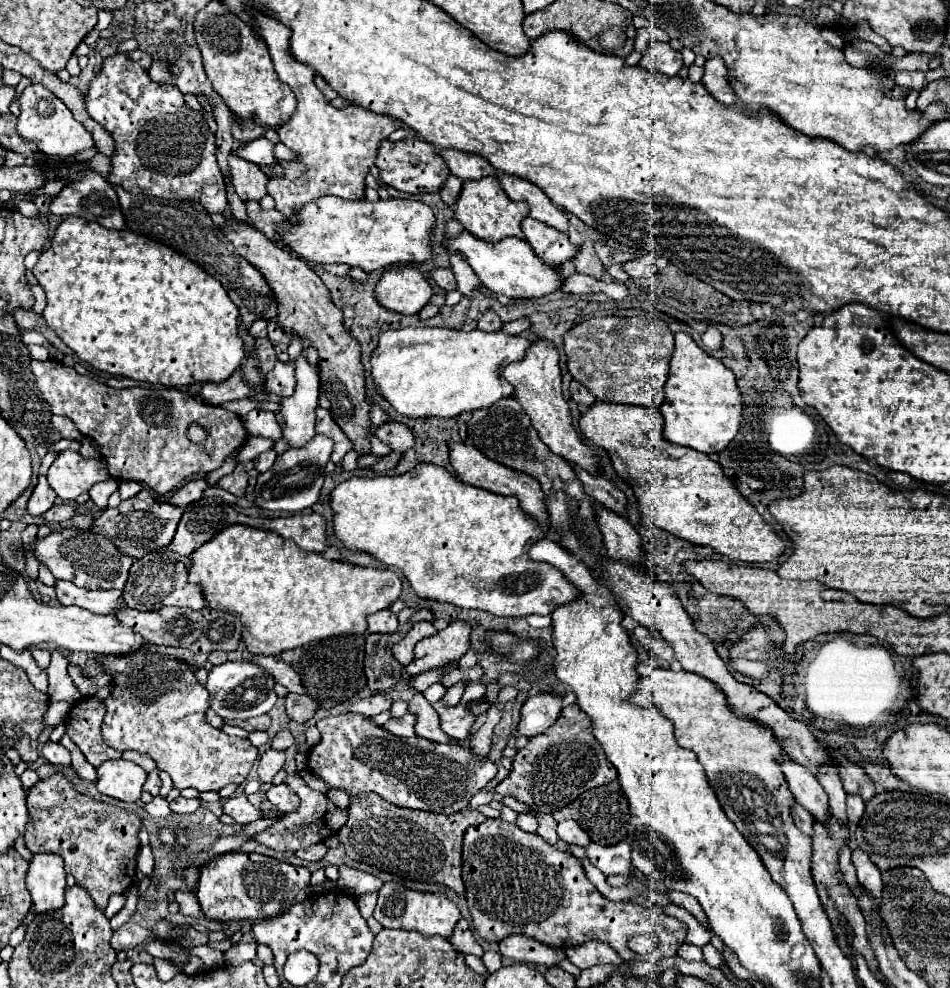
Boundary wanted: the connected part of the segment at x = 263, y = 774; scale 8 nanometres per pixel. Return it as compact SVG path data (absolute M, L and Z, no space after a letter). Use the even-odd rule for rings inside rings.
M268 748L262 758L260 758L260 764L258 764L258 776L264 784L270 784L272 778L280 772L280 768L284 766L284 752L276 752L272 748Z

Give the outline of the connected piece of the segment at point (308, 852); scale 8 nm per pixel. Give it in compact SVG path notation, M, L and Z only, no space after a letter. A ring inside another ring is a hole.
M318 842L318 844L314 844L314 846L308 846L308 848L302 848L302 850L296 850L296 856L300 856L300 858L304 858L304 860L322 860L324 858L324 854L326 854L326 844L324 842Z

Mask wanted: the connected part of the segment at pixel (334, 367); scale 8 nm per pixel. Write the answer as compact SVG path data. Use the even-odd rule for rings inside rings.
M226 218L220 226L226 232L226 238L234 244L236 252L246 258L268 282L278 302L278 326L290 334L300 336L318 350L318 368L320 368L320 406L330 410L336 424L350 436L354 450L358 454L368 454L370 450L370 404L366 402L364 392L364 368L360 362L360 344L352 332L344 326L342 310L332 302L330 290L326 284L306 266L304 260L292 256L284 248L266 240L266 236L256 230L250 222Z

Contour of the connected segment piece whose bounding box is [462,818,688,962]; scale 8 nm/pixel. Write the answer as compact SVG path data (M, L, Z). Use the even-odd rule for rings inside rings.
M488 818L476 826L470 826L464 832L462 842L462 880L466 886L466 900L472 914L472 926L478 936L488 942L500 942L504 936L510 934L526 934L544 944L566 948L578 946L590 940L600 940L610 944L620 958L636 958L636 960L650 960L656 962L660 958L676 956L678 948L686 940L686 924L666 916L660 908L650 908L632 902L612 902L604 898L596 886L586 878L584 868L578 858L560 852L556 846L550 846L542 836L528 834L516 824L504 822L500 818ZM638 934L658 934L658 946L648 954L636 954L628 948L628 940Z

